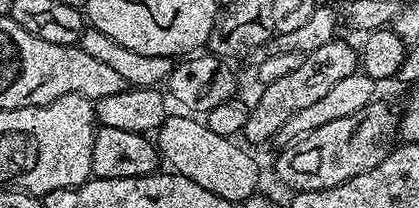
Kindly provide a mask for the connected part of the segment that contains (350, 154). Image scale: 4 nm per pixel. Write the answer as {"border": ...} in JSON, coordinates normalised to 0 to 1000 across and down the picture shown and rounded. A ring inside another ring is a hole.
{"border":[[[893,481],[876,500],[857,543],[819,577],[790,577],[790,596],[771,596],[771,615],[752,615],[733,649],[737,721],[726,721],[718,692],[690,692],[661,760],[661,856],[680,894],[692,894],[692,918],[711,913],[778,913],[800,904],[847,846],[857,846],[869,817],[895,808],[933,716],[928,678],[952,644],[952,548],[938,534],[924,495],[912,481]]]}

